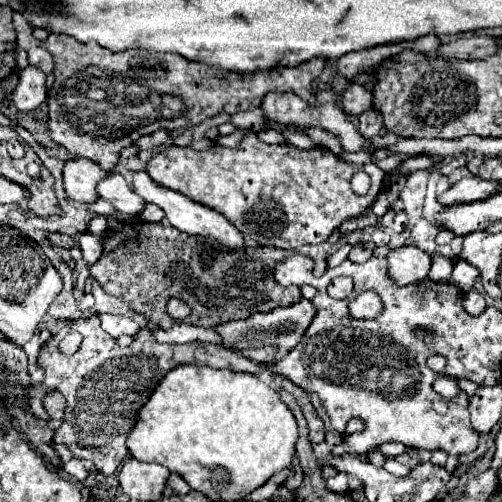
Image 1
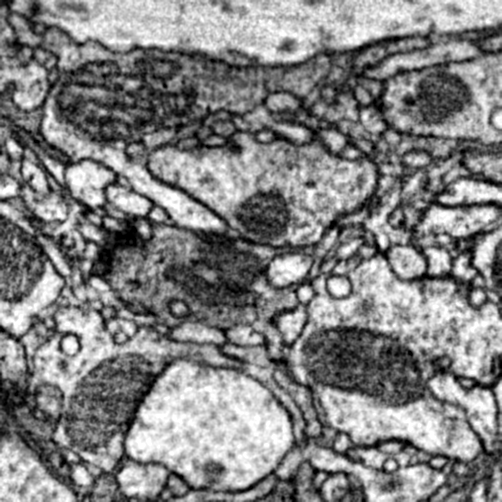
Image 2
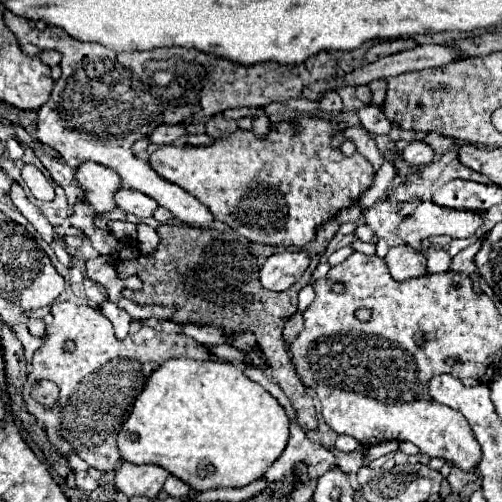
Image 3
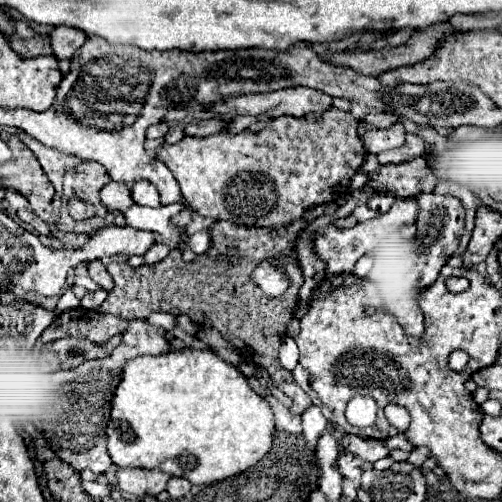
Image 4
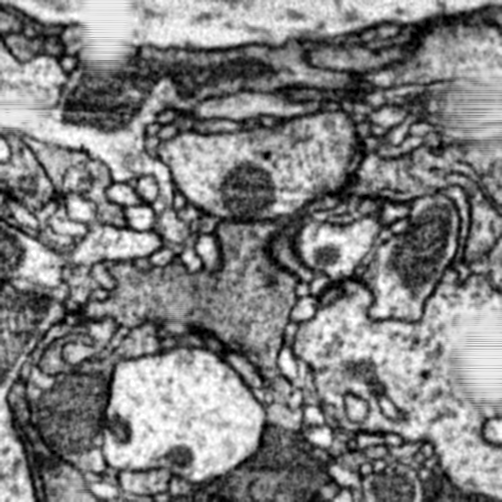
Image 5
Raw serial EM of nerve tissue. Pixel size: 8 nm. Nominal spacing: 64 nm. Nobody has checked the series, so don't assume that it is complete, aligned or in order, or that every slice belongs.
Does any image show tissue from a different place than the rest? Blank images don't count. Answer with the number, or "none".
none

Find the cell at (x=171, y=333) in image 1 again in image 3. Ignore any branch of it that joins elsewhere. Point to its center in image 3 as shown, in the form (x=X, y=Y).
(x=205, y=335)

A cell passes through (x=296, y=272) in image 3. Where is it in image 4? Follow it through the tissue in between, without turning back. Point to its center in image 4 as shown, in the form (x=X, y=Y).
(x=268, y=276)

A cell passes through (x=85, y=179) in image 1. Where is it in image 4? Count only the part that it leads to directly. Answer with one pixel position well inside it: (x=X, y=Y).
(x=115, y=195)

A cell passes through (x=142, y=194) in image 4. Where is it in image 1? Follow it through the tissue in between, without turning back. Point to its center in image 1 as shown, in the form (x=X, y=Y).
(x=115, y=189)

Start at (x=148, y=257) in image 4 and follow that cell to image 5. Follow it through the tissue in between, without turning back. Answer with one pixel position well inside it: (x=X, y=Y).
(x=162, y=257)

